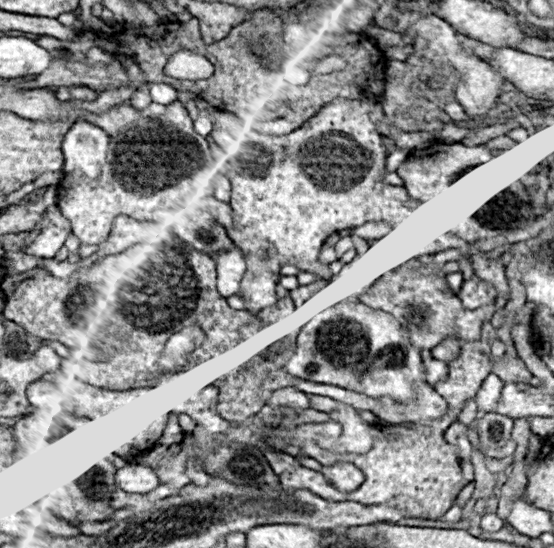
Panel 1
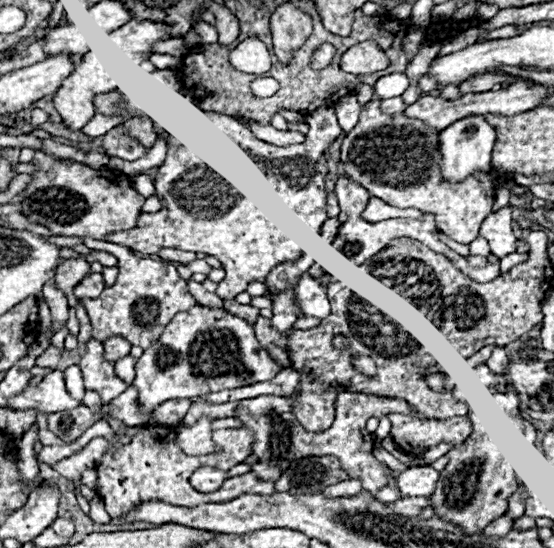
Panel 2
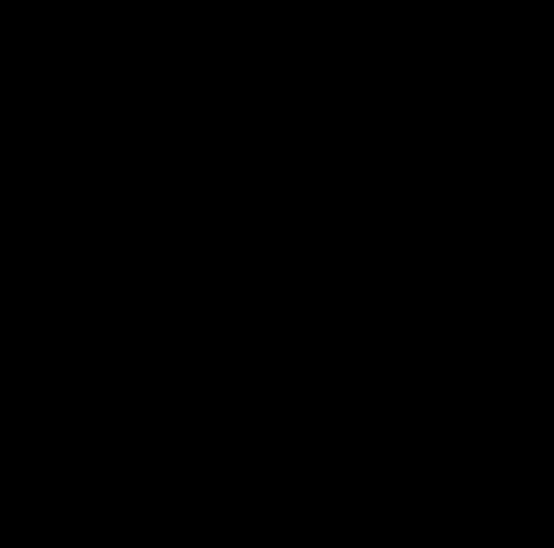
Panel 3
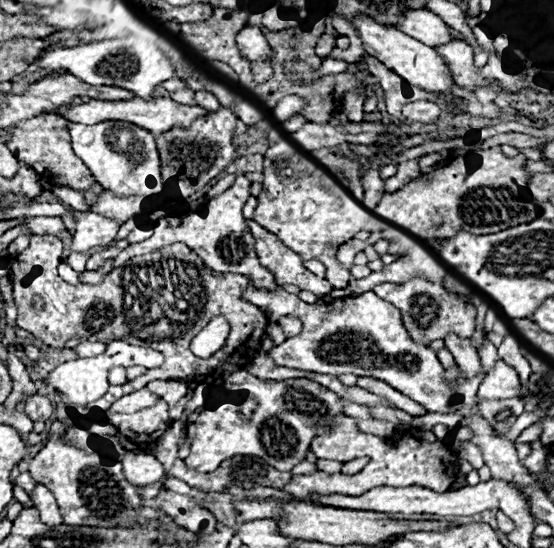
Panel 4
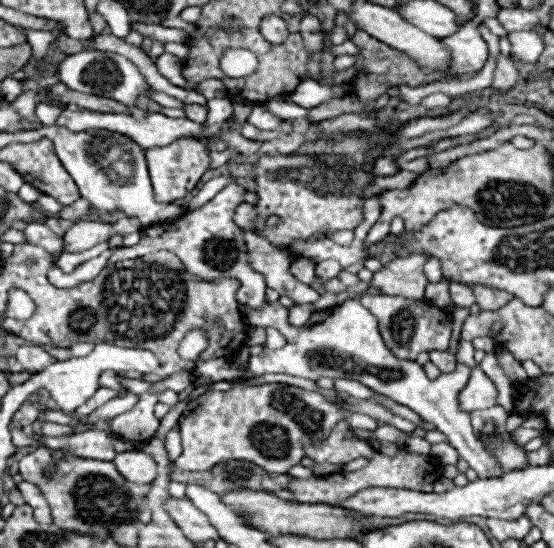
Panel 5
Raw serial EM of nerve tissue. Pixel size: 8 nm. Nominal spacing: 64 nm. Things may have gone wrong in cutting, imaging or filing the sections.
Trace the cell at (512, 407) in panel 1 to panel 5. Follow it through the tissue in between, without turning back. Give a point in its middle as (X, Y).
(481, 393)

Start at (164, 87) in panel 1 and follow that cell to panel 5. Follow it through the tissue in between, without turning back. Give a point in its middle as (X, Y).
(95, 72)

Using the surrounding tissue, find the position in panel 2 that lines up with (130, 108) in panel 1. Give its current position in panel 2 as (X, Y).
(423, 101)

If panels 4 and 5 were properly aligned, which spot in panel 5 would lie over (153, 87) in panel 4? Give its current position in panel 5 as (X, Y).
(134, 98)

